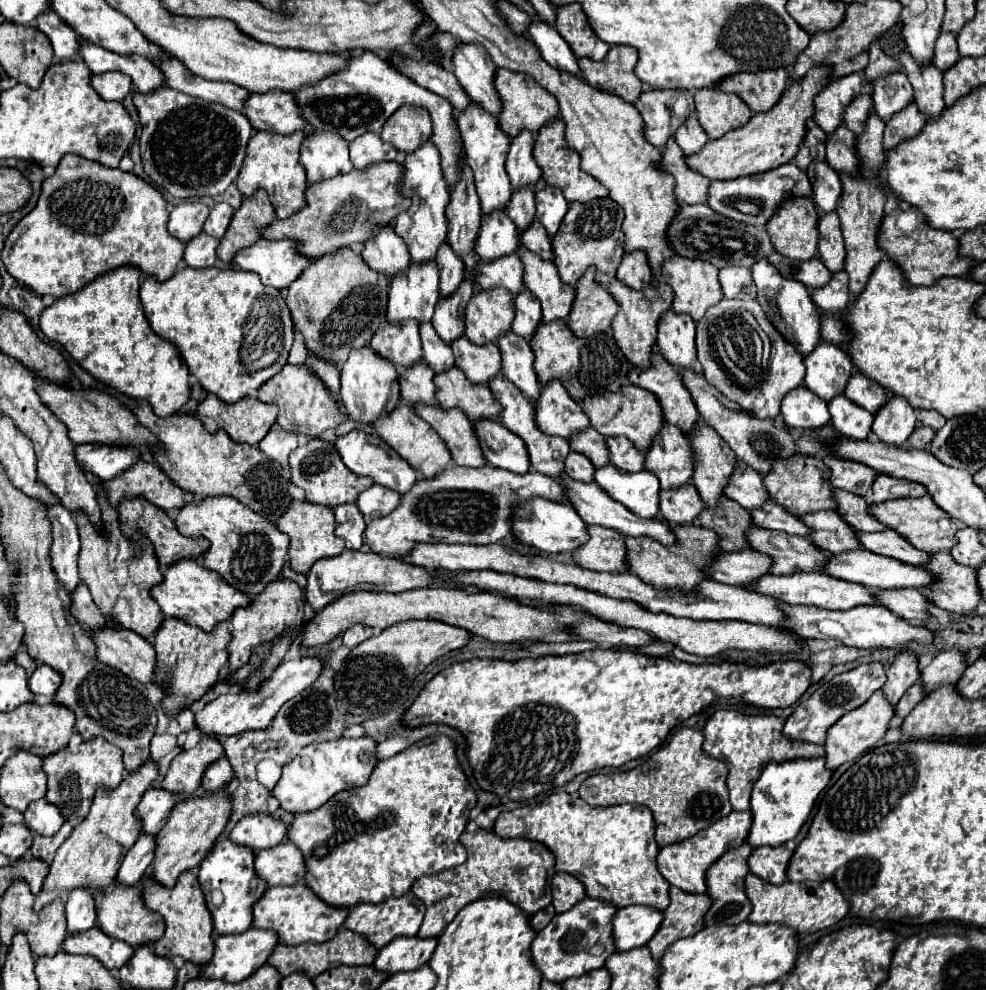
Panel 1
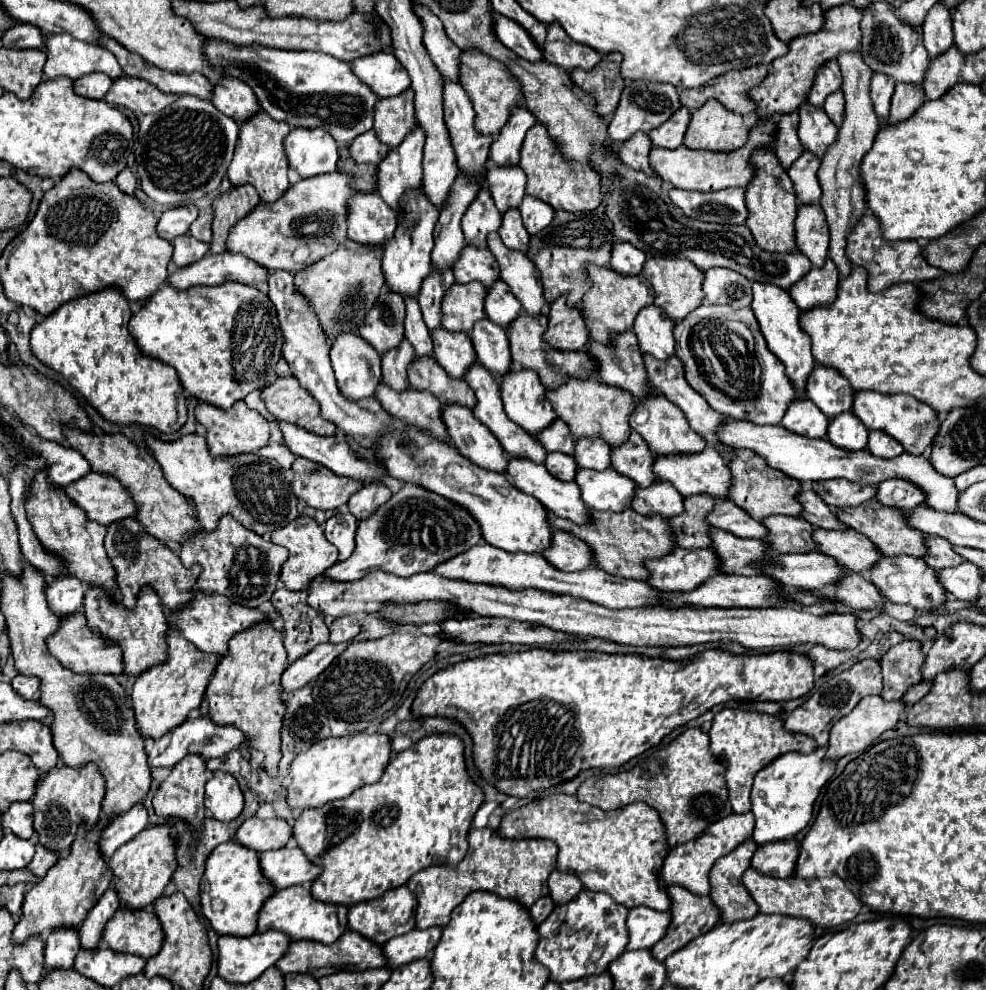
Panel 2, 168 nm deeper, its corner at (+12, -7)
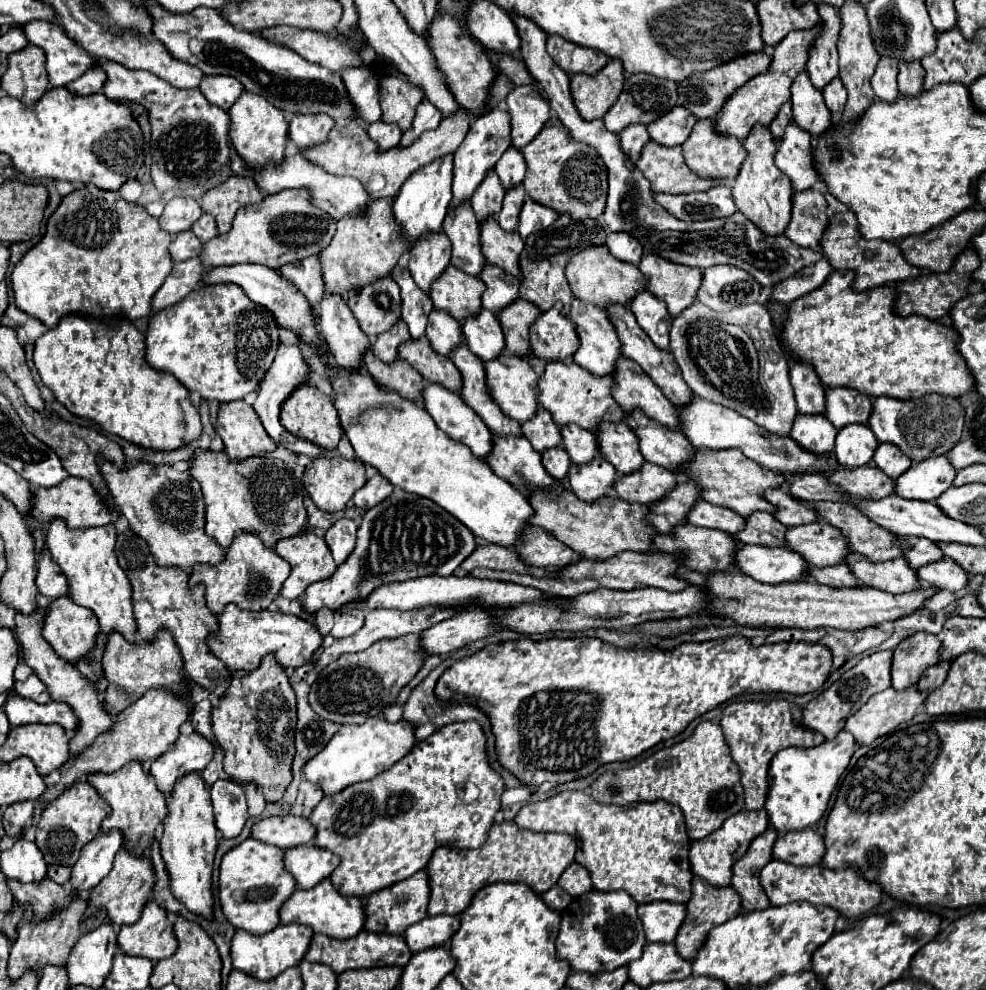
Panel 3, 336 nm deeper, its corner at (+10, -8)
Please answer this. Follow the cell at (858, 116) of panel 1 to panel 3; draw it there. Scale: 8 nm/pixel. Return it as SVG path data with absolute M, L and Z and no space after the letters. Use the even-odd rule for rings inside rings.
M834 77L832 83L828 83L822 89L822 95L824 95L826 107L832 113L832 121L840 121L842 111L844 111L844 105L846 105L846 89L844 89L840 77Z

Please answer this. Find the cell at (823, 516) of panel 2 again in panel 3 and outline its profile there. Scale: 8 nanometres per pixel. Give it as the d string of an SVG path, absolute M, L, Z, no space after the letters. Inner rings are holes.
M772 489L768 491L766 499L776 507L776 521L784 523L786 527L796 527L796 525L806 525L816 521L816 511L812 509L810 503L802 503L794 499L786 489Z

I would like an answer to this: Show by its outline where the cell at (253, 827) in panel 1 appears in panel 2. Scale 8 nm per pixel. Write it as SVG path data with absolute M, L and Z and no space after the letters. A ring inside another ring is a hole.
M252 816L246 822L242 822L242 826L236 830L234 840L254 852L266 852L266 850L284 848L290 836L292 828L286 820L280 818L260 820Z

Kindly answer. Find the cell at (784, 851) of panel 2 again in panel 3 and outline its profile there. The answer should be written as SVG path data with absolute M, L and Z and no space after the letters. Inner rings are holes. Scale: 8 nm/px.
M814 829L782 833L774 845L774 859L794 865L816 865L824 857L824 837Z

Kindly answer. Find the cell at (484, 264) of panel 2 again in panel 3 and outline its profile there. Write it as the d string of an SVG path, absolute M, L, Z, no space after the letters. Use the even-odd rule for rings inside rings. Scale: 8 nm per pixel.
M470 201L464 207L456 207L452 215L446 215L442 229L452 241L450 263L468 275L480 275L486 261L480 251L480 225Z

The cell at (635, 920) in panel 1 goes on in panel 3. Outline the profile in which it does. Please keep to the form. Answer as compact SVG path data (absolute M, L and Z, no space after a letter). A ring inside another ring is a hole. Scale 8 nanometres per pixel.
M644 903L638 907L648 943L672 943L680 923L684 923L684 905L680 903Z

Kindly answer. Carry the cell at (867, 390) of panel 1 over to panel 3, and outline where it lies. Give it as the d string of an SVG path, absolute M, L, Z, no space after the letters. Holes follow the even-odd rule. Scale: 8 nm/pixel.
M940 393L924 395L922 401L876 397L868 425L880 443L892 443L900 447L912 461L924 461L946 455L960 441L964 427L964 407L958 397L946 397Z

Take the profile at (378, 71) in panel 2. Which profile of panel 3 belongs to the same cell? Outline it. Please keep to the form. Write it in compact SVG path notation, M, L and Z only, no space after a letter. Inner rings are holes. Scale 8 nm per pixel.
M350 67L340 73L348 97L356 107L356 117L364 123L380 121L382 109L378 103L378 73L372 67Z

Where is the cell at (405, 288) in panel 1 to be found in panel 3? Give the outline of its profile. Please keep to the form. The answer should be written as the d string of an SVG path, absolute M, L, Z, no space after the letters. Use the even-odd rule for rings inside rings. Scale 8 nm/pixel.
M452 153L434 159L432 163L428 163L428 167L422 167L420 171L414 171L396 195L394 215L404 229L404 237L414 243L426 231L440 231L442 221L448 213L448 199L452 199Z

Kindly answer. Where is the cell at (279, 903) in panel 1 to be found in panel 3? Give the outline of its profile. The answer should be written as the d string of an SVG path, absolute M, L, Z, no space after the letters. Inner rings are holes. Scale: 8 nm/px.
M324 879L316 887L304 891L296 889L294 895L280 909L282 923L300 923L314 929L314 933L324 933L336 939L350 939L362 931L364 925L364 901L360 897L344 897L332 889L330 879Z

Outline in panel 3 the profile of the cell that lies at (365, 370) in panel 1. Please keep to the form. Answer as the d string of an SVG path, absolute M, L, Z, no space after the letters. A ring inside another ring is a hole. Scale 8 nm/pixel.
M324 293L320 311L320 329L336 363L352 371L364 367L362 355L366 353L370 339L360 331L360 325L346 307L346 301L340 295Z

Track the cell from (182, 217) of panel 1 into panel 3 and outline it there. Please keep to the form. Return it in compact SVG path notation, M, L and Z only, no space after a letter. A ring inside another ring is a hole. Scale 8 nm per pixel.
M174 197L164 205L164 213L160 215L160 227L172 235L186 231L192 223L202 215L202 209L196 199L190 197Z

